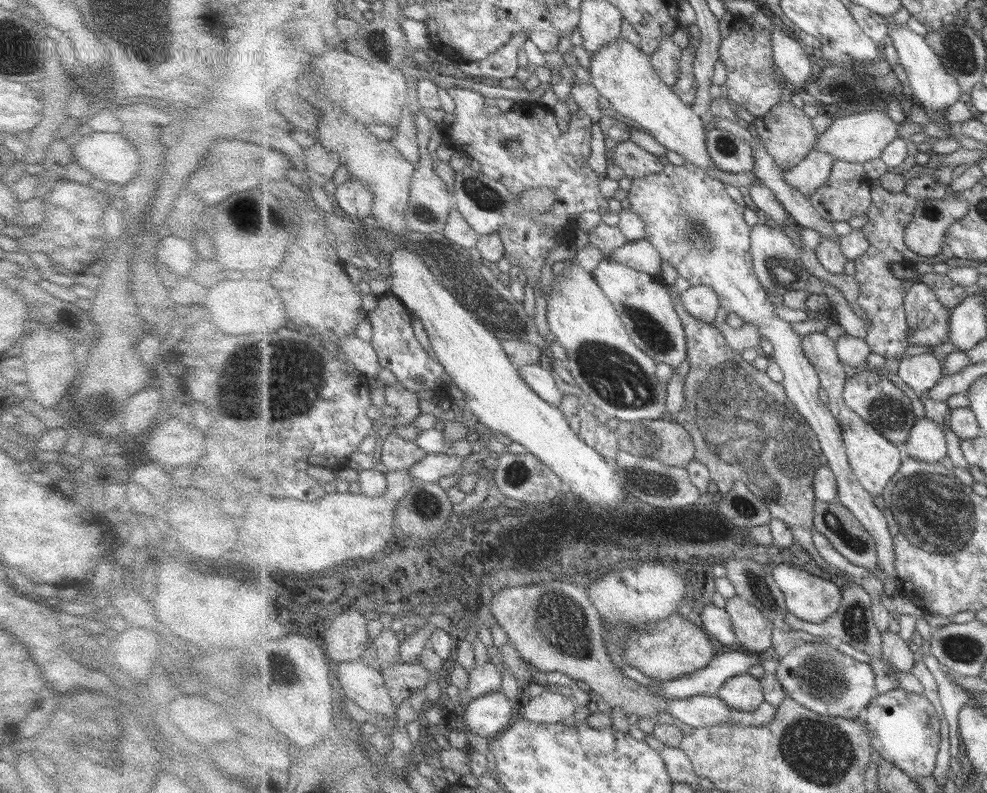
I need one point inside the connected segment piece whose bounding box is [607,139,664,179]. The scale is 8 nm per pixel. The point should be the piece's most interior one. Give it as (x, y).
(636, 161)

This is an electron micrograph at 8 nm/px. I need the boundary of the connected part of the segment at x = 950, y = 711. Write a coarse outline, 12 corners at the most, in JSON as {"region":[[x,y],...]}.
{"region":[[935,655],[923,662],[938,685],[942,713],[950,726],[950,751],[962,746],[961,709],[970,694],[947,677]]}

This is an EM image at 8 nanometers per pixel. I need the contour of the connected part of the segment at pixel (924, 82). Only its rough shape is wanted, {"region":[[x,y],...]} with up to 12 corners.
{"region":[[885,16],[908,94],[951,136],[960,83],[925,36]]}

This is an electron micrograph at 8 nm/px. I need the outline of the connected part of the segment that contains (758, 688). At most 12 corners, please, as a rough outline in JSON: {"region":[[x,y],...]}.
{"region":[[732,676],[718,694],[739,712],[757,710],[766,701],[760,679]]}

